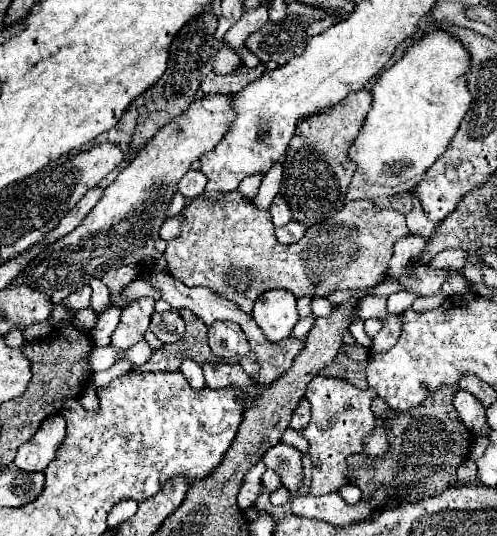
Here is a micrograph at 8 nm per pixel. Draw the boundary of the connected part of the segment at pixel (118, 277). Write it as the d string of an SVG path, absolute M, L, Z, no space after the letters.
M119 267L119 269L111 269L103 275L103 283L109 287L109 293L111 293L111 299L113 299L113 305L119 307L119 309L125 309L127 305L131 305L131 299L125 299L123 297L123 289L133 281L137 279L139 273L143 273L145 269L125 269L125 267Z

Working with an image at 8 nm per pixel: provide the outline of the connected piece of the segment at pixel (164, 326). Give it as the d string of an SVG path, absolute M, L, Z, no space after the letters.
M177 311L153 313L151 331L161 343L177 343L185 335L185 321Z

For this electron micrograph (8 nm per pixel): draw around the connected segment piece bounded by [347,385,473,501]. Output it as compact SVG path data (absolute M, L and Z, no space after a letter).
M439 387L419 403L419 407L411 407L411 411L395 413L391 411L383 399L373 397L371 409L375 417L385 419L387 437L389 437L389 451L383 459L371 459L371 455L349 455L349 483L357 485L363 491L363 497L371 497L375 489L381 485L399 485L409 493L407 501L419 501L427 495L439 495L451 487L453 477L457 477L457 467L461 461L467 459L473 435L467 431L463 421L459 419L453 407L453 395L457 393L455 387Z

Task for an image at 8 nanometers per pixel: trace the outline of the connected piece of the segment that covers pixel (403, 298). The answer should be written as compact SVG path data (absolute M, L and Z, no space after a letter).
M399 291L399 293L393 293L387 297L387 309L389 313L397 315L397 313L403 313L405 309L411 307L411 303L417 299L417 295L411 295L409 291Z

